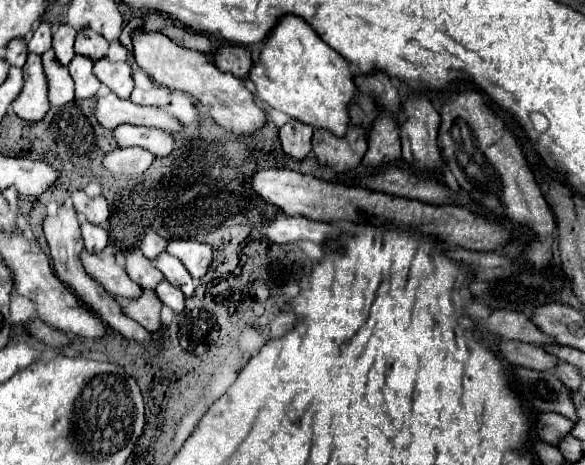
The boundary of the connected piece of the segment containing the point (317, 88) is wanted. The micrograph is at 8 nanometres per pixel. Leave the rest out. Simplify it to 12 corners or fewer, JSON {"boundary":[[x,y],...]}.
{"boundary":[[283,16],[249,80],[261,102],[343,138],[351,64]]}

